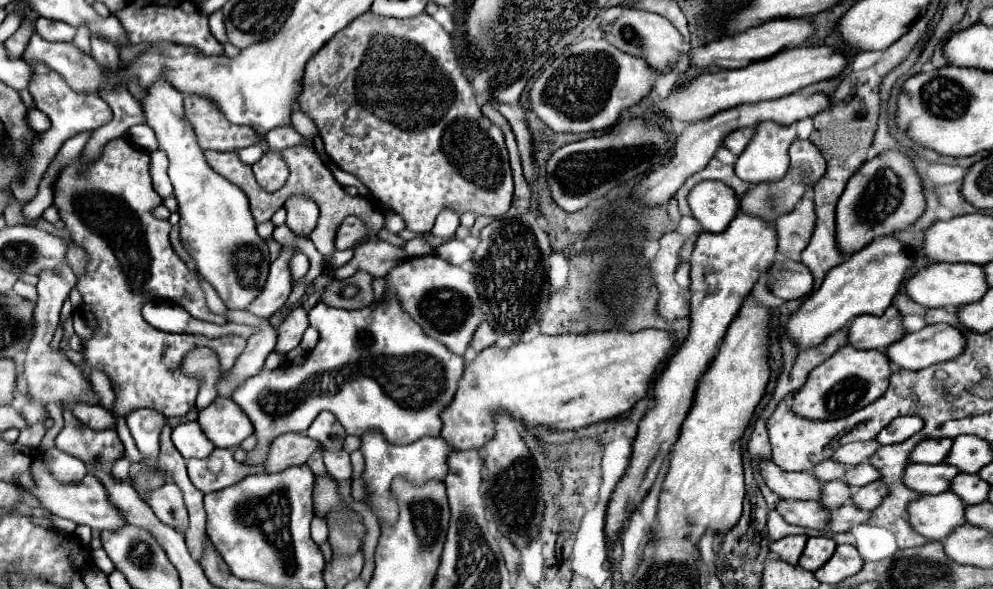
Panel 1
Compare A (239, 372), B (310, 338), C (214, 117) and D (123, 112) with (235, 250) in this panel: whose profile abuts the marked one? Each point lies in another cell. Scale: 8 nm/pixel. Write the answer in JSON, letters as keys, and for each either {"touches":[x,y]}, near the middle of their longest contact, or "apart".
{"A":{"touches":[238,309]},"B":"apart","C":{"touches":[190,124]},"D":{"touches":[142,111]}}

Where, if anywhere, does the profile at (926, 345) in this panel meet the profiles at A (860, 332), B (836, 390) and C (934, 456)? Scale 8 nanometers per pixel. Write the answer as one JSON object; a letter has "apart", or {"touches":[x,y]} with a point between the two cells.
{"A":{"touches":[895,341]},"B":{"touches":[889,360]},"C":"apart"}

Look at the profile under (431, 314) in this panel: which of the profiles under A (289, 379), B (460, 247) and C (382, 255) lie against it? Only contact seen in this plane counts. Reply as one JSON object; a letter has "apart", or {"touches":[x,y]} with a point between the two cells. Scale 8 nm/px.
{"A":{"touches":[420,326]},"B":{"touches":[445,260]},"C":{"touches":[394,266]}}

